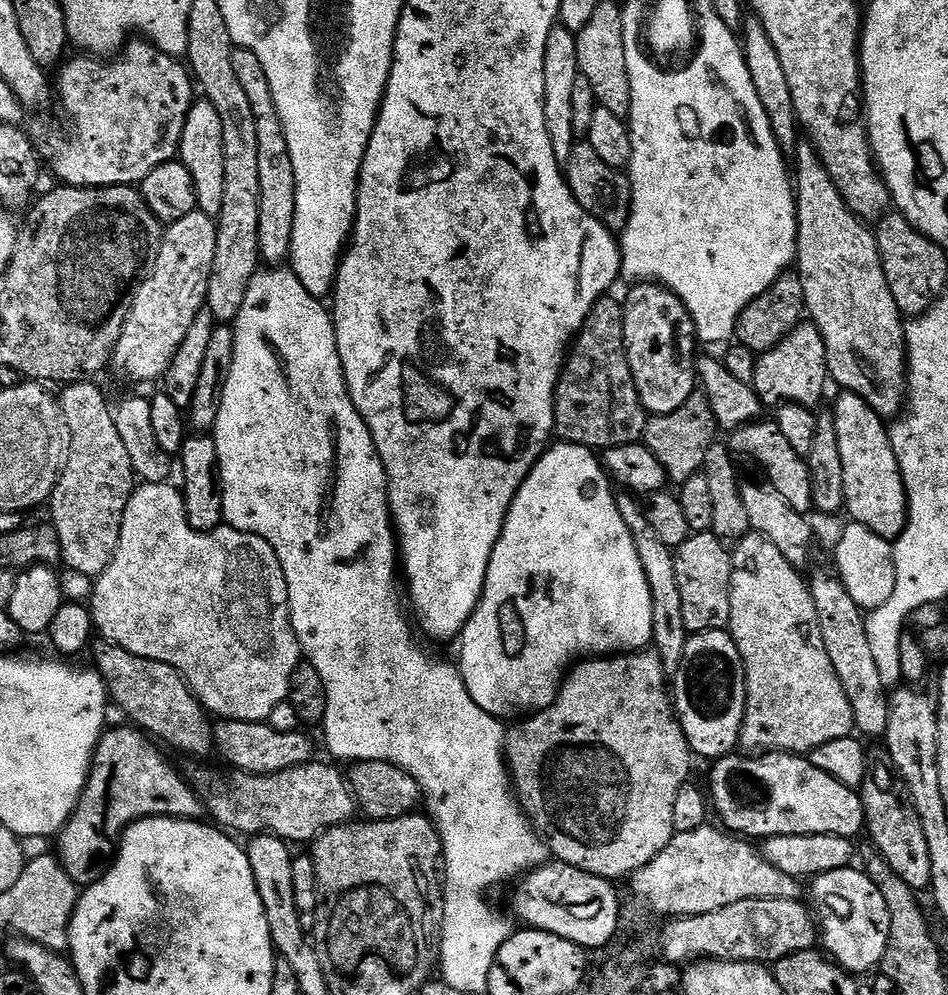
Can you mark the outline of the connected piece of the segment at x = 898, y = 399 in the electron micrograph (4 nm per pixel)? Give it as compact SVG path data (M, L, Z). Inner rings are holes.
M801 142L794 149L794 195L796 198L796 225L798 226L798 238L796 239L796 263L795 271L802 282L802 294L807 319L822 334L822 342L826 342L826 362L828 363L828 375L833 381L841 385L843 391L858 394L858 398L865 400L876 413L885 418L899 417L906 404L908 394L908 348L904 345L905 317L898 310L898 302L894 302L894 294L890 294L890 282L886 282L886 270L882 270L882 258L876 245L876 233L865 221L853 214L850 206L842 198L838 186L830 178L822 158L816 153L816 147L811 142Z

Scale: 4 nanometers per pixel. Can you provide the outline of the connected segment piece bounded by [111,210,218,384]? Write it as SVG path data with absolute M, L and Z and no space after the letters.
M199 210L186 214L186 218L178 218L178 222L163 229L156 260L146 279L140 283L132 309L122 326L122 338L118 338L116 349L112 351L111 367L116 368L118 375L136 384L148 384L151 380L159 381L168 371L174 354L178 354L178 346L182 346L182 338L186 338L186 330L190 330L190 322L194 322L200 309L205 307L210 270L214 266L214 246L218 246L215 219Z

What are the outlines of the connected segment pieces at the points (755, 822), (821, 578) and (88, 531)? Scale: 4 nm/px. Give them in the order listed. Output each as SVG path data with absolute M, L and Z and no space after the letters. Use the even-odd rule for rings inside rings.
M765 752L763 754L733 754L731 756L724 756L718 761L715 761L711 765L712 768L712 792L711 795L714 797L716 795L716 800L720 803L720 812L724 815L724 821L722 821L723 827L727 829L729 833L739 834L744 838L753 838L752 836L760 836L759 838L767 838L769 836L781 836L782 834L838 834L839 836L847 836L849 838L856 838L856 835L859 832L863 833L865 831L866 825L864 823L864 807L862 806L862 802L860 801L860 794L857 789L851 788L850 786L842 786L842 782L838 782L838 778L830 778L830 774L826 774L822 770L818 770L818 766L814 766L811 762L811 759L805 758L800 754L793 754L790 752Z
M816 572L810 576L814 610L818 610L818 626L822 626L822 642L826 642L826 654L830 654L830 662L834 662L834 670L838 674L838 682L842 682L842 688L846 690L846 698L850 698L856 723L855 731L864 738L887 737L890 692L878 675L878 665L874 662L873 652L870 651L865 613L858 606L858 602L854 602L854 598L846 594L846 586L839 576L828 572Z
M72 382L65 387L68 389L64 393L59 393L60 411L64 413L64 427L70 439L66 444L66 463L64 469L60 471L60 480L56 483L56 489L52 491L52 499L50 501L50 509L52 508L52 520L50 520L50 524L51 527L56 529L56 533L60 539L60 558L63 567L73 568L78 575L89 576L89 578L101 576L106 570L106 566L110 566L110 562L118 550L118 538L122 534L122 518L126 514L126 506L130 502L133 492L138 487L138 477L136 471L132 469L130 454L126 451L126 446L122 443L122 437L118 434L118 426L116 425L113 409L110 407L110 404L108 408L108 400L100 393L99 386L92 383L96 382Z

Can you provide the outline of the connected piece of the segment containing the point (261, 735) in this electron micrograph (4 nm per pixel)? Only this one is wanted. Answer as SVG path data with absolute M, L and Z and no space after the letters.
M217 719L214 724L215 729L215 751L222 759L225 765L231 766L233 769L249 772L250 774L258 774L265 776L266 774L278 774L282 770L290 770L294 766L302 766L303 764L313 763L312 756L312 740L307 736L307 731L297 730L295 732L279 732L274 730L271 724L258 720L225 720Z

